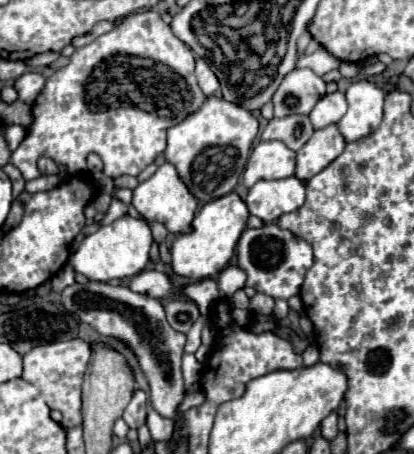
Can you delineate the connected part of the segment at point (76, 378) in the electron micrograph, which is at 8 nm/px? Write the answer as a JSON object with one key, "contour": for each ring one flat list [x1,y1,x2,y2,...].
{"contour":[[67,340,67,342,49,342,33,348,23,356,23,380,35,384,47,406,51,410,59,410,63,414,63,426,73,428,81,424,81,384,83,372,91,358,91,350,83,340]]}

